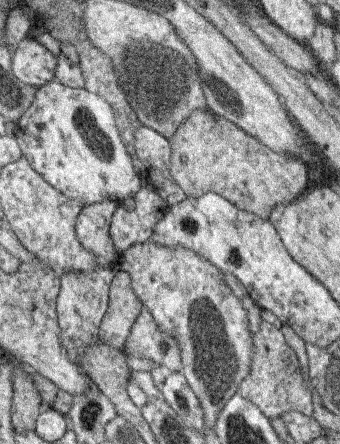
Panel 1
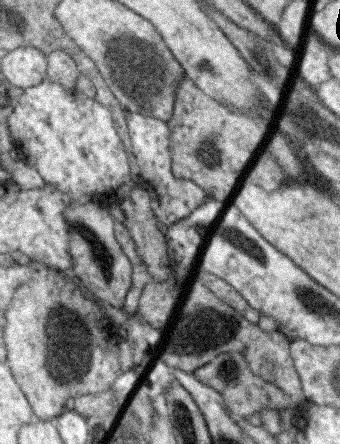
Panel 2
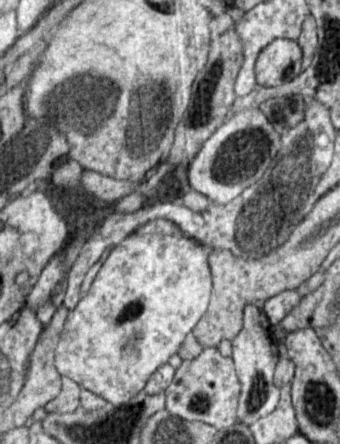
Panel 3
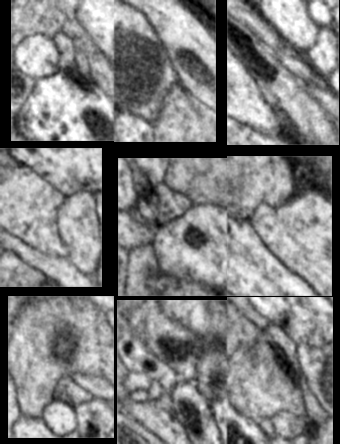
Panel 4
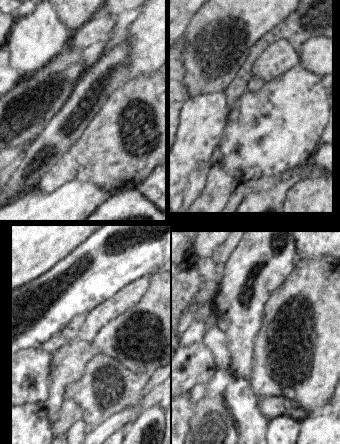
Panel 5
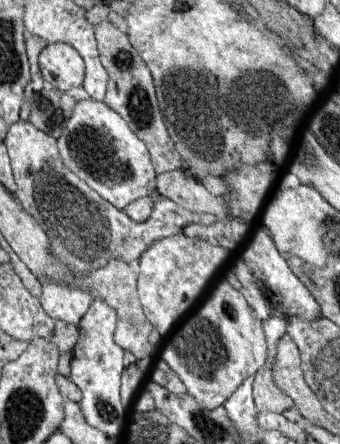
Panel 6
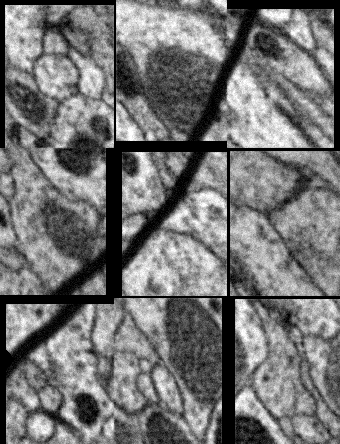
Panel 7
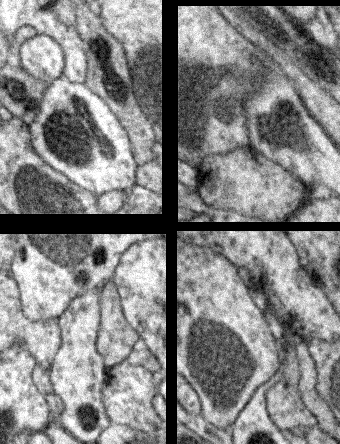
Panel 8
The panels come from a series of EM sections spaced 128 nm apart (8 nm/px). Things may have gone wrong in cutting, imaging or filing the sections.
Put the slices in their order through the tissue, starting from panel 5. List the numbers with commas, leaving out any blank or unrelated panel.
5, 2, 4, 1, 7, 8, 6, 3

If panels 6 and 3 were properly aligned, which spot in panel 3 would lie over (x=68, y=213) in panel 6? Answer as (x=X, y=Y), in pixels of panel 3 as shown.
(x=281, y=209)

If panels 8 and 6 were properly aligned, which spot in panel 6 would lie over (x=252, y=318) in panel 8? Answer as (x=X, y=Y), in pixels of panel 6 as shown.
(x=227, y=302)

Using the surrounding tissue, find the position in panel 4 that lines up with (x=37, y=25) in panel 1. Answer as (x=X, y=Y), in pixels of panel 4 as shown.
(x=47, y=18)

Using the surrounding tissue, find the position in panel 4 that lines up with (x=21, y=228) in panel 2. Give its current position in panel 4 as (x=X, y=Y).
(x=2, y=216)

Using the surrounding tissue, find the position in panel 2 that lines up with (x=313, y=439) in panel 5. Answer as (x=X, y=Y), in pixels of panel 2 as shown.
(x=47, y=437)

